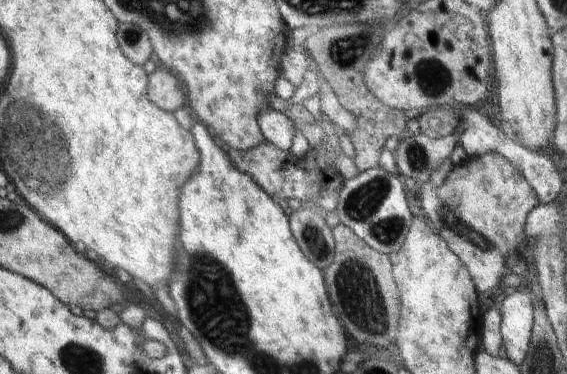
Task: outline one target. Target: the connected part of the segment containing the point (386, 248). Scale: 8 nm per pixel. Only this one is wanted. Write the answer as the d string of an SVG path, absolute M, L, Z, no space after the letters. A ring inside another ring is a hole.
M379 165L360 172L357 177L346 180L338 197L336 214L340 224L348 227L371 249L384 253L396 253L412 223L413 215L409 211L404 191L404 181L400 175L394 176L383 171Z

